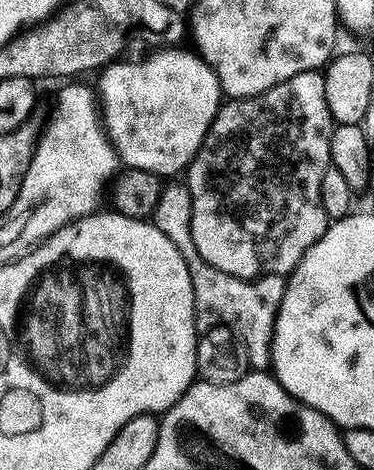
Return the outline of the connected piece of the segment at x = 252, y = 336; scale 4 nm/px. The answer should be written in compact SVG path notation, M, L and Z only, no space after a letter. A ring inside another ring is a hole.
M168 183L157 202L153 223L161 234L165 234L165 238L169 238L169 242L173 242L173 246L177 246L181 258L185 258L193 286L196 329L206 330L219 325L231 329L244 344L250 367L255 370L270 369L275 319L287 289L286 279L281 276L260 276L258 280L241 280L209 266L209 262L197 254L197 246L193 246L192 218L193 202L186 183Z

